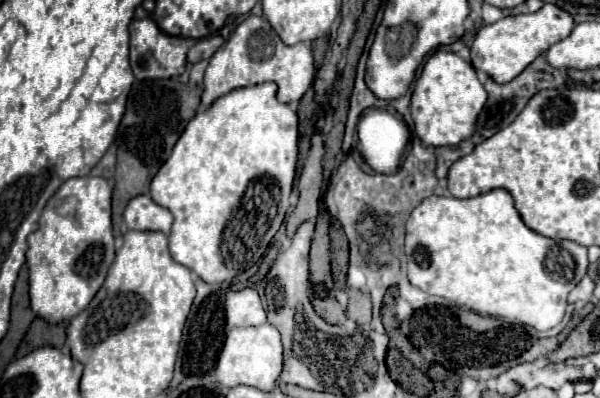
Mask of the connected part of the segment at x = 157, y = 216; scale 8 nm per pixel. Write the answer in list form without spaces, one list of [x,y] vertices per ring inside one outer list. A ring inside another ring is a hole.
[[[150,195],[134,197],[124,211],[124,221],[132,231],[162,231],[170,233],[172,213],[156,205]]]

